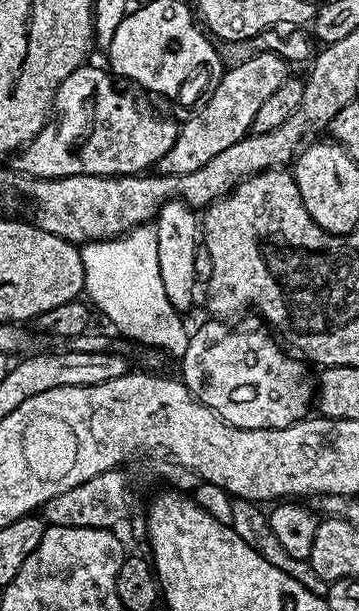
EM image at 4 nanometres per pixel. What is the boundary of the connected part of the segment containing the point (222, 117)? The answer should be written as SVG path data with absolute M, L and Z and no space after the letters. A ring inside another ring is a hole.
M266 49L243 65L226 68L219 84L212 89L211 96L192 113L191 119L182 120L177 141L173 141L173 149L169 149L169 153L165 153L165 157L161 157L157 164L158 174L193 173L193 169L201 169L205 161L213 161L217 153L246 137L251 131L253 117L257 117L257 109L261 109L263 102L277 90L277 85L289 77L287 68L289 63L286 59Z

